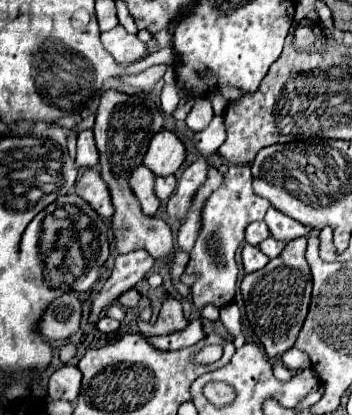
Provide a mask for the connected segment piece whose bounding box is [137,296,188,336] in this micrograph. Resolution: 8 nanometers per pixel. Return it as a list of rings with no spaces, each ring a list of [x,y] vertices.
[[[168,296],[164,300],[162,310],[160,310],[154,326],[149,322],[140,320],[140,318],[137,319],[137,323],[140,333],[146,334],[146,336],[152,336],[152,334],[164,336],[164,334],[170,334],[170,332],[176,332],[176,330],[184,330],[188,326],[188,320],[182,314],[182,304],[172,296]]]

